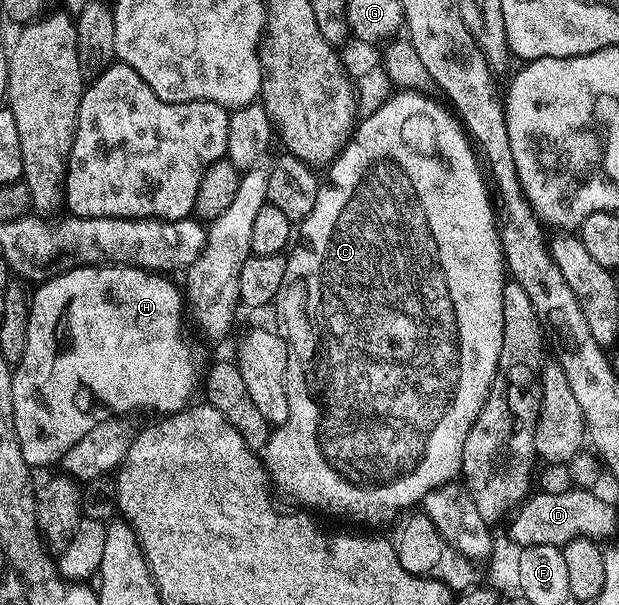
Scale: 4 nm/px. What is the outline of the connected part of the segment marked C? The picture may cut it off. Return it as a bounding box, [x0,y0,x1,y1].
[263,90,507,527]

